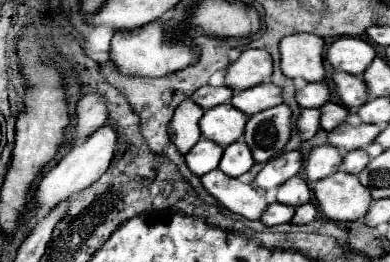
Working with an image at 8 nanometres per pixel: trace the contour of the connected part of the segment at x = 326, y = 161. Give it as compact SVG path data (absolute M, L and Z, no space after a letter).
M321 144L311 148L303 160L303 170L307 180L315 182L319 178L335 174L341 168L341 160L343 160L341 152L335 150L331 144Z

